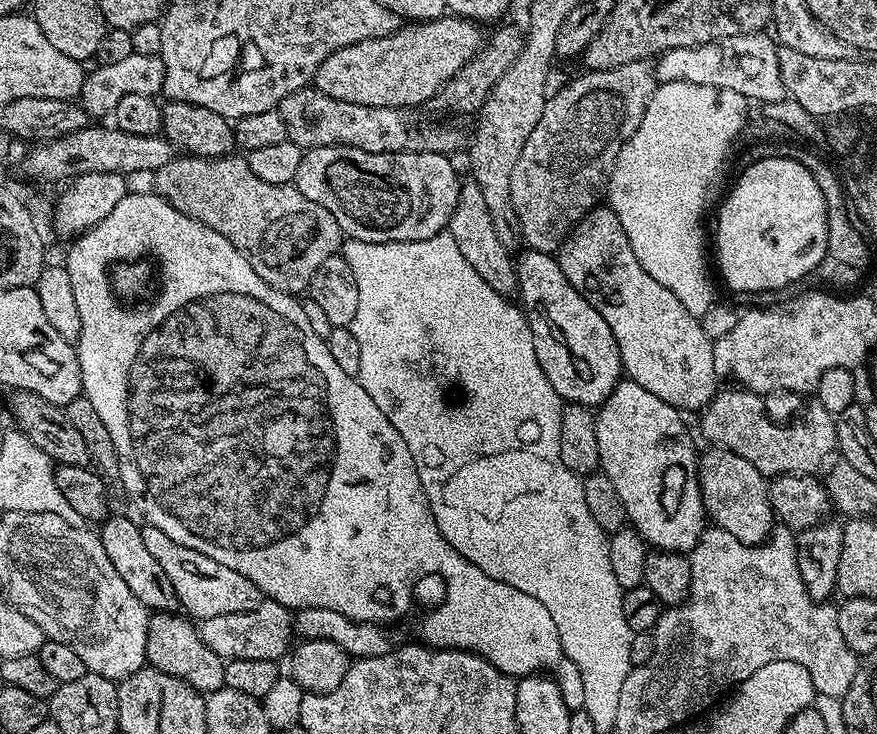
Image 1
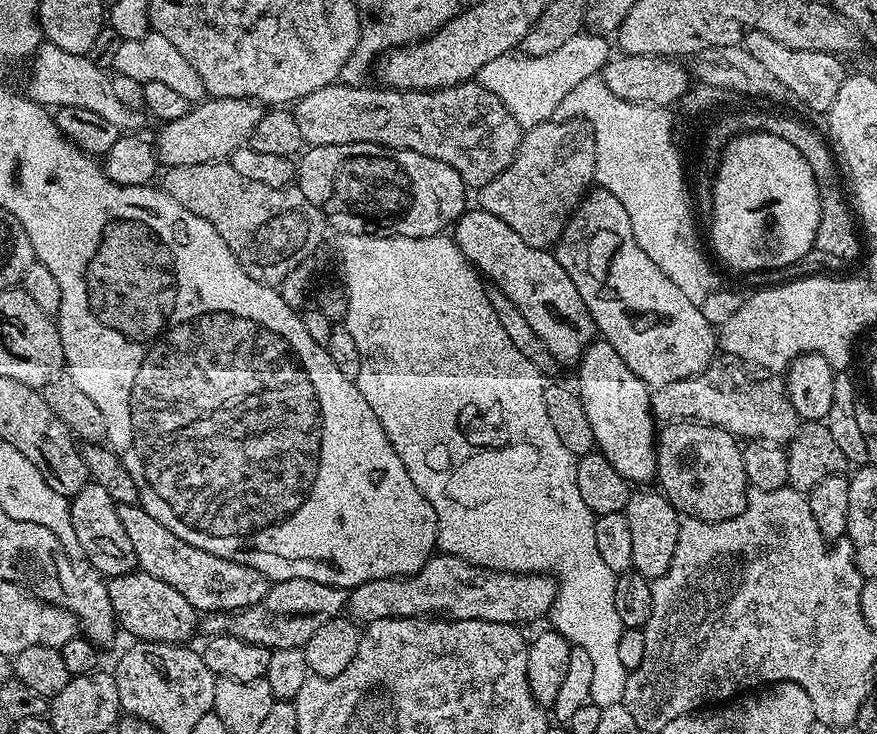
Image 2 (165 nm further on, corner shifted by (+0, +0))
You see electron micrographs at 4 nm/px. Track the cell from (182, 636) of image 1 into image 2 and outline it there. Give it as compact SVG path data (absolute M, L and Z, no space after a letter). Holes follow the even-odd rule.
M133 570L108 580L108 593L116 611L119 627L140 642L184 644L198 632L198 613L174 586L150 574ZM197 619L197 620L196 620Z

